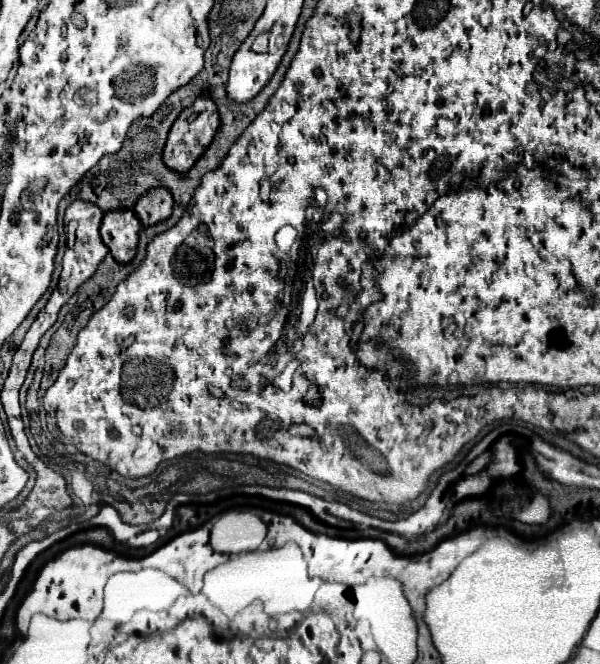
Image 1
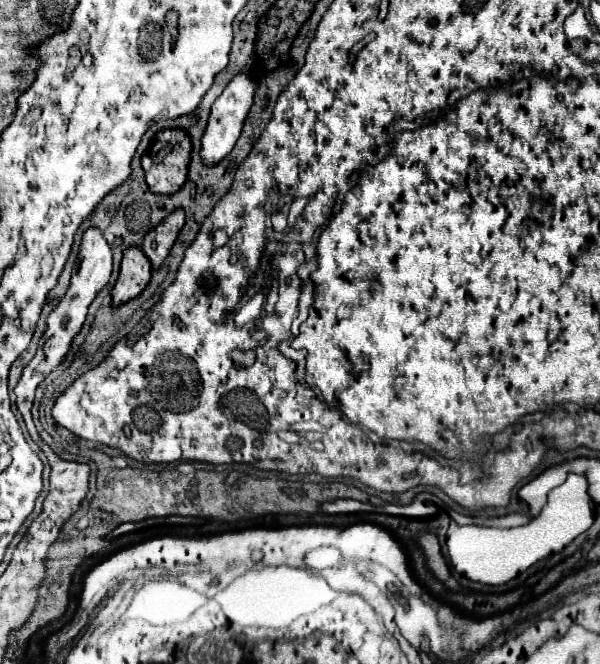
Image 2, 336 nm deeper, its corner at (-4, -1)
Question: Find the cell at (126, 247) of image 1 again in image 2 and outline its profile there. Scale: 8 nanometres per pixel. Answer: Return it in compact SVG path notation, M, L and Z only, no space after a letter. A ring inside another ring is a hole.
M138 247L128 249L122 259L118 281L112 289L112 307L118 307L118 305L138 297L144 291L144 287L148 285L150 277L152 277L152 267L150 267L146 255Z

